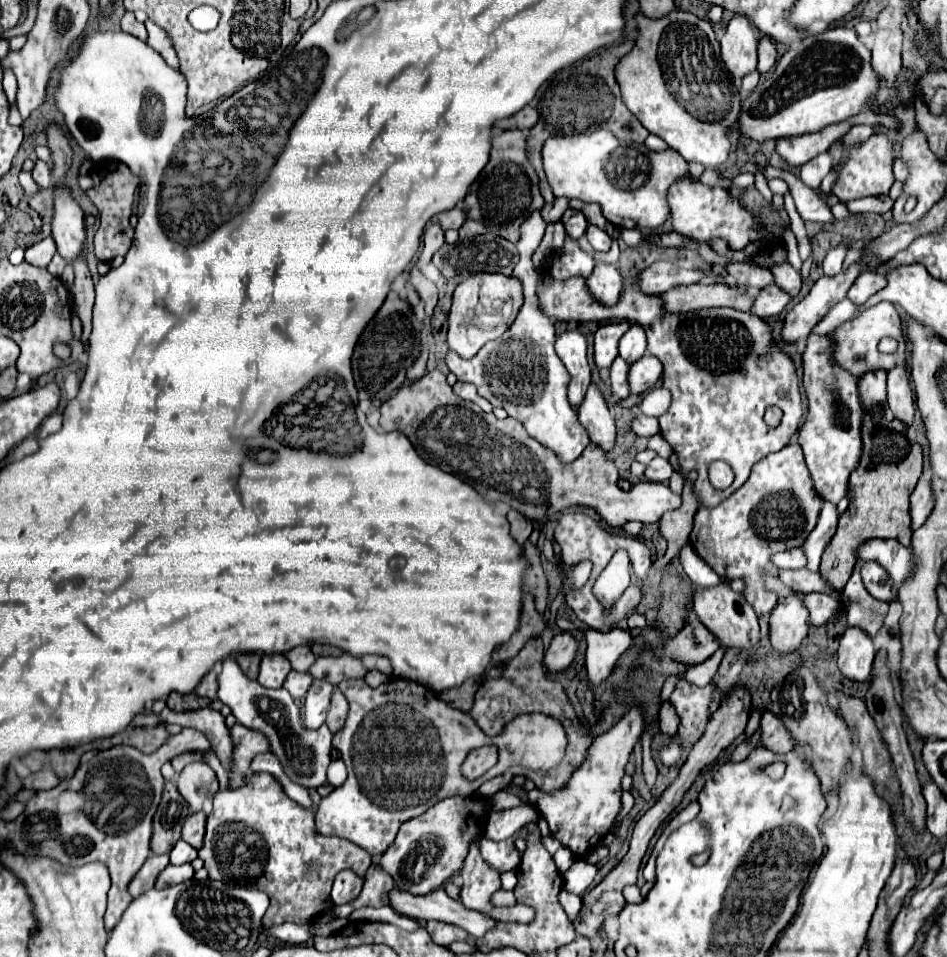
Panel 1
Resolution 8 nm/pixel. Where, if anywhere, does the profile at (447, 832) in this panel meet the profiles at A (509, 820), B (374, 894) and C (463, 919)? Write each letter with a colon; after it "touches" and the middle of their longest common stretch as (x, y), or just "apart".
A: touches (483, 822)
B: touches (387, 875)
C: touches (415, 894)

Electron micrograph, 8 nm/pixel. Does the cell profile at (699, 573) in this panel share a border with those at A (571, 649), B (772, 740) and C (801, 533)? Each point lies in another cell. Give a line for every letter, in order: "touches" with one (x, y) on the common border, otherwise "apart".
A: apart
B: apart
C: touches (705, 562)

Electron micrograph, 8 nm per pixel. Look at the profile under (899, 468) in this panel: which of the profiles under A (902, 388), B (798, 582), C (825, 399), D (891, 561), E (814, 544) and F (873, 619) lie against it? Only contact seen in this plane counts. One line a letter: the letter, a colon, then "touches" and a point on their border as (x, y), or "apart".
A: touches (898, 418)
B: touches (828, 582)
C: touches (859, 454)
D: touches (881, 538)
E: touches (829, 542)
F: touches (850, 575)

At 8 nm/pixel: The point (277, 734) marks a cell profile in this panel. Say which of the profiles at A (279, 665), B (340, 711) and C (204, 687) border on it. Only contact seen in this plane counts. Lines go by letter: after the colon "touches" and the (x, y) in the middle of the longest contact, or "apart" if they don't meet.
A: touches (267, 686)
B: touches (328, 728)
C: touches (217, 687)

